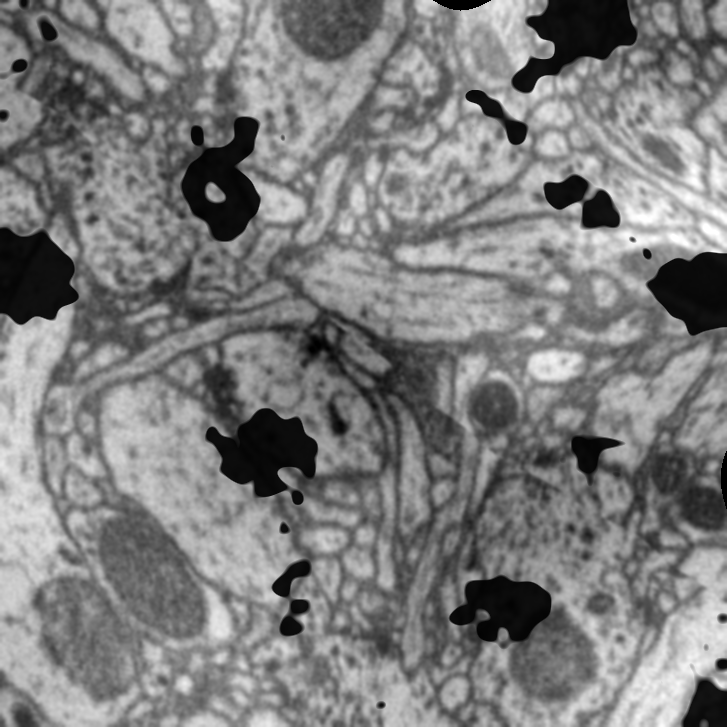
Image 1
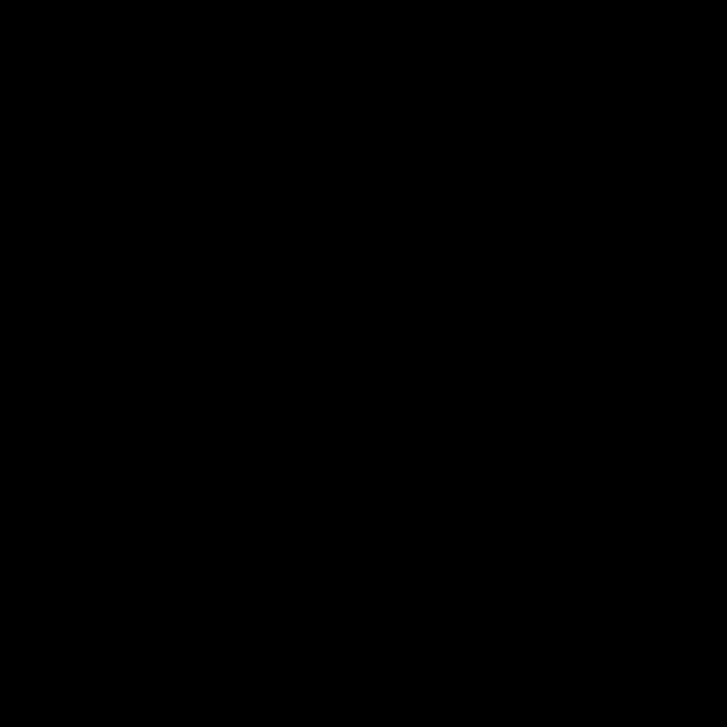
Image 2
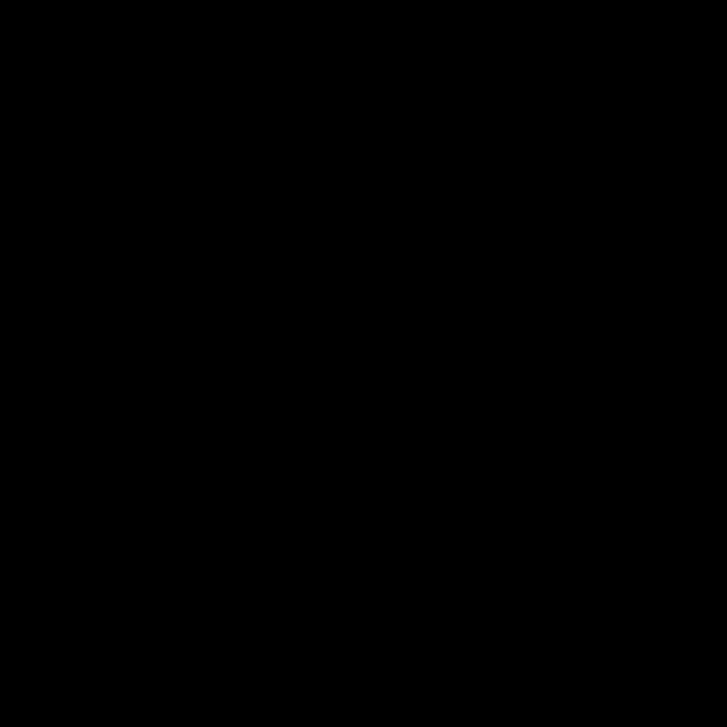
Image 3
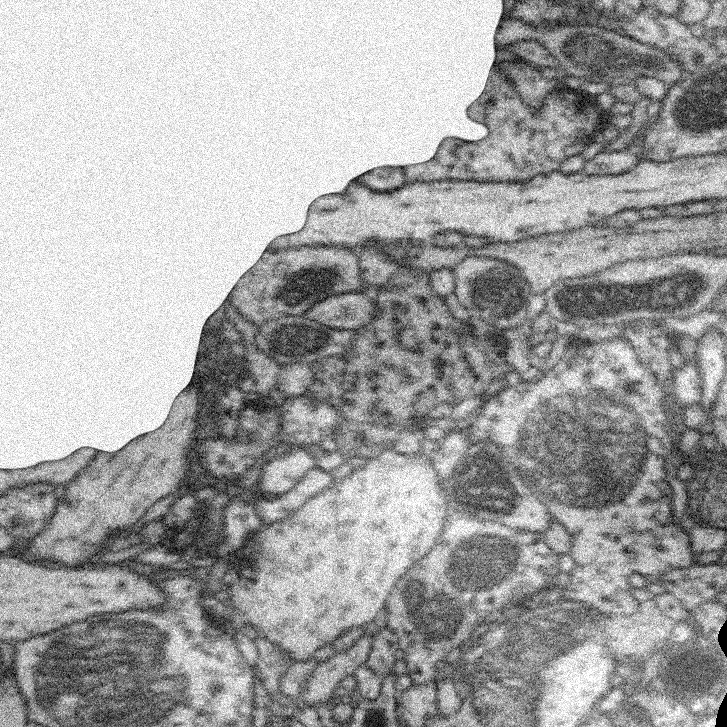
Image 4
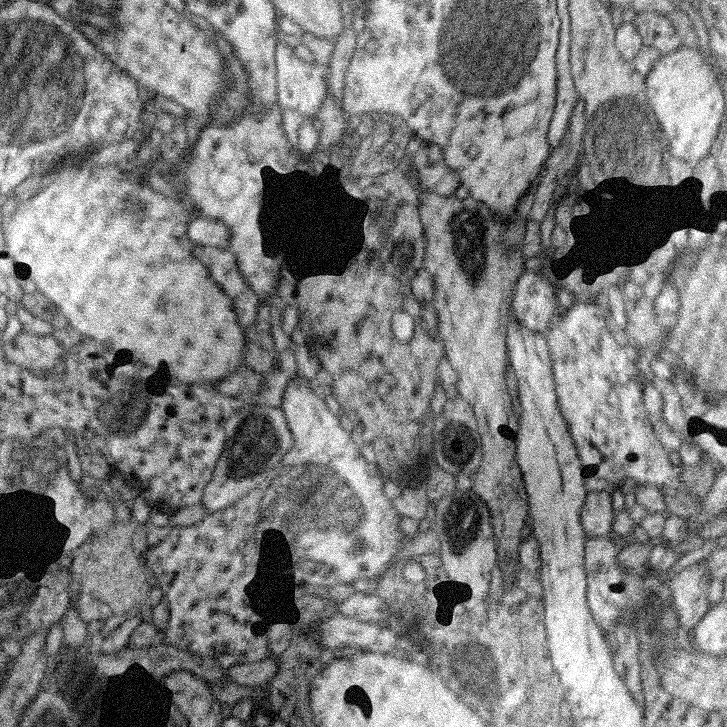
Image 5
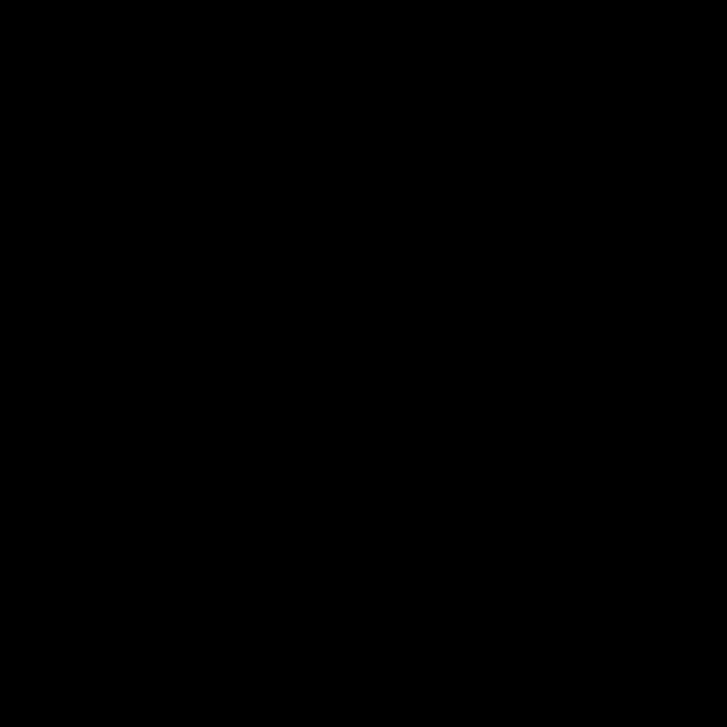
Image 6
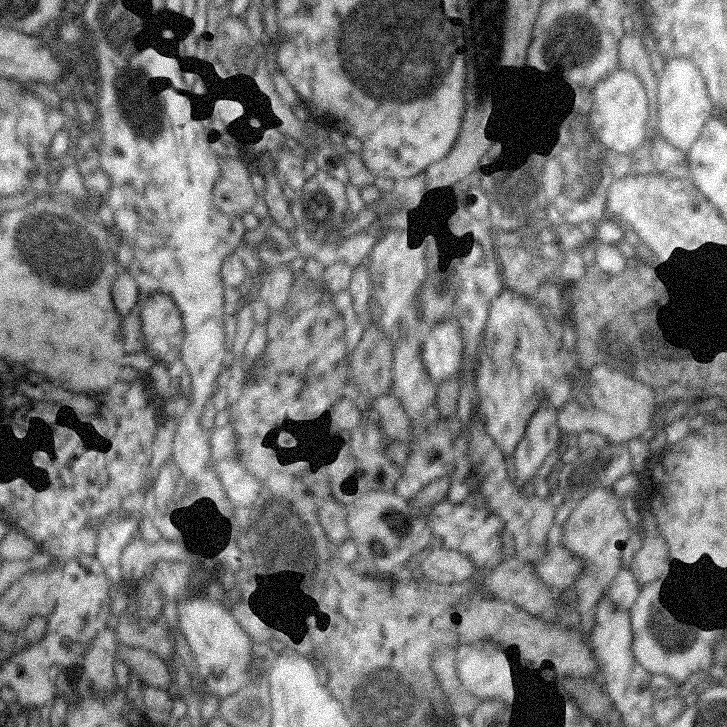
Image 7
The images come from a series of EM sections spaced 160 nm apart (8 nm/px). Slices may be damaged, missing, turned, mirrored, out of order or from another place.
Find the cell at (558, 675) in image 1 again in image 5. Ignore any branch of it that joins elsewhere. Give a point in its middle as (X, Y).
(599, 385)

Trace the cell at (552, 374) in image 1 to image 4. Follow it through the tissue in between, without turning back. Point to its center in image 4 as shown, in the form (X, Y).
(382, 172)

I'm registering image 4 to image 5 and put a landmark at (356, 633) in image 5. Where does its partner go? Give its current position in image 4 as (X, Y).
(706, 411)

